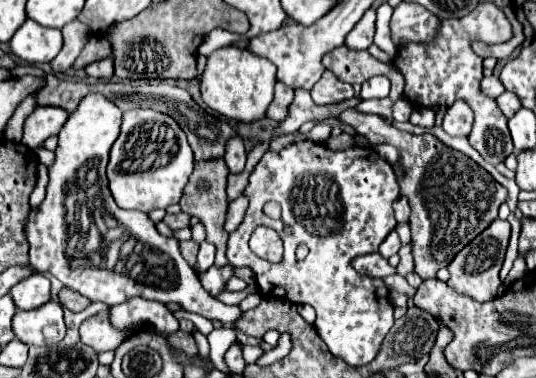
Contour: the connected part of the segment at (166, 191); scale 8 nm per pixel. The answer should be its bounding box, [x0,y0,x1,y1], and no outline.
[108,108,194,212]

